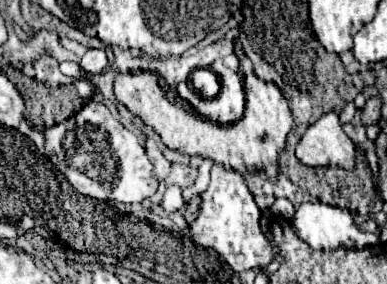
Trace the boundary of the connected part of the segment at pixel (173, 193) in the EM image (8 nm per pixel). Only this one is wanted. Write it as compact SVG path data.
M170 187L170 189L166 191L166 203L162 203L162 209L164 209L166 213L178 211L178 209L184 205L182 197L178 199L178 195L180 195L180 189L178 189L178 187Z

